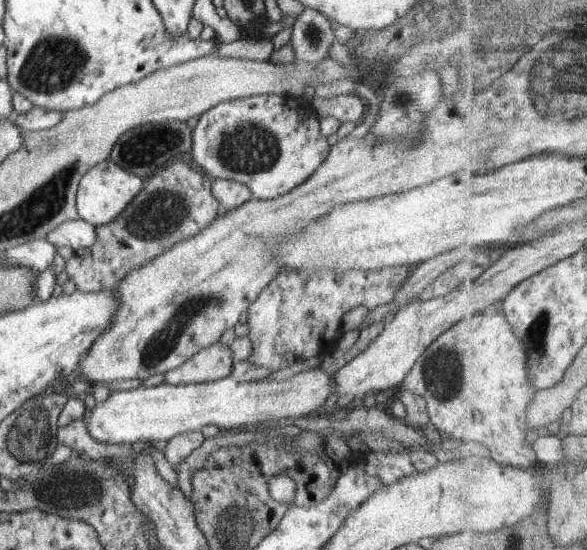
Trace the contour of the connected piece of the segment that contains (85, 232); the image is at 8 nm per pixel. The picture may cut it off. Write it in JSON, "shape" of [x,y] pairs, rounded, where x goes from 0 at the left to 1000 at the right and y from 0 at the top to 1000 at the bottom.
{"shape":[[[133,398],[111,404],[80,424],[78,436],[101,447],[118,447],[118,451],[148,451],[162,440],[162,409],[155,409],[145,400]]]}

